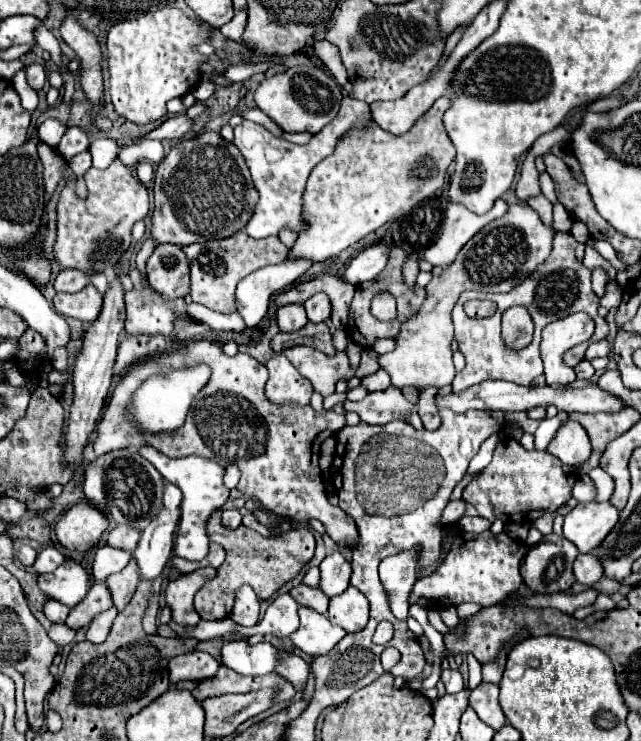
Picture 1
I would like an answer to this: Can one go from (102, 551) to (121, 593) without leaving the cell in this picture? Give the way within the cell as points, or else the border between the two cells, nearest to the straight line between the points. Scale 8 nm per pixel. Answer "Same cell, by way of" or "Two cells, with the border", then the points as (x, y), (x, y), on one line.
Two cells, with the border (104, 583), (109, 576), (121, 572), (133, 558)

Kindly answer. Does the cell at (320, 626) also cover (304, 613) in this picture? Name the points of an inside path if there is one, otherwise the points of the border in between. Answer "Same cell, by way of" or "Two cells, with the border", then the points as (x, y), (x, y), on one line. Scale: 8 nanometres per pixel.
Same cell, by way of (312, 618)

